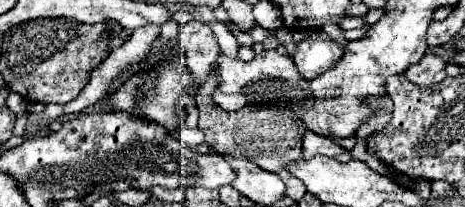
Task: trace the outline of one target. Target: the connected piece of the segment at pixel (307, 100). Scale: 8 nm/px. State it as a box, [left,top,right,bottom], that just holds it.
[212,50,314,115]

